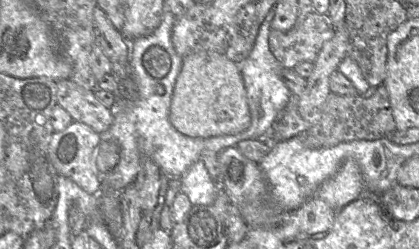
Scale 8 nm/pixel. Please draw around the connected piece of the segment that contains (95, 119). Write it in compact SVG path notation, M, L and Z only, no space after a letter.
M70 79L57 81L57 104L64 108L74 121L90 126L99 134L107 131L114 120L111 108L104 106L97 99L95 92L84 89Z

